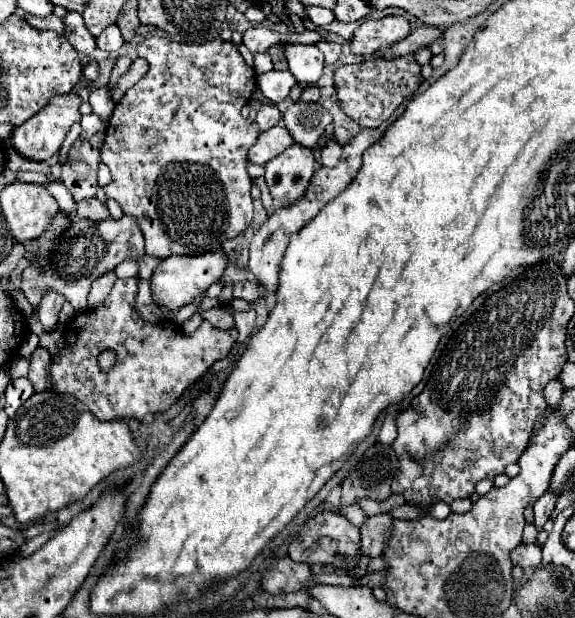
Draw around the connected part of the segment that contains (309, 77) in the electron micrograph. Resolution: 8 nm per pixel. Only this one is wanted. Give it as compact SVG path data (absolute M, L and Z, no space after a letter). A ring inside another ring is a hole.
M287 45L285 57L299 85L315 85L319 81L323 73L323 53L315 45Z

